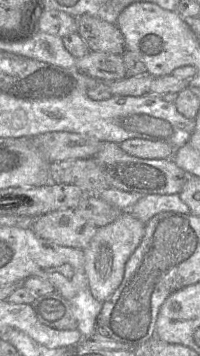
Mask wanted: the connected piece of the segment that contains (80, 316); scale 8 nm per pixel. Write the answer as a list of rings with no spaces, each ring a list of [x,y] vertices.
[[[87,287],[71,298],[69,304],[77,320],[77,330],[83,337],[94,335],[96,318],[102,309],[103,303],[96,300]]]

